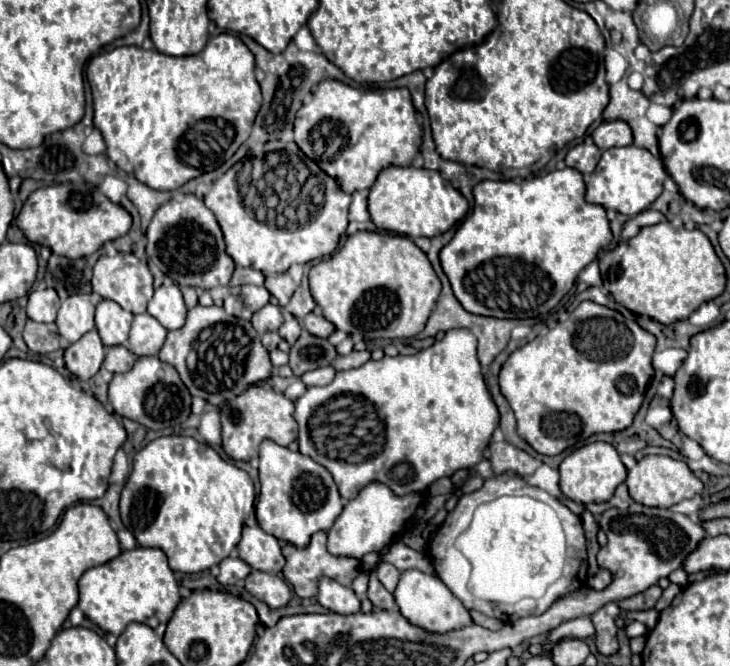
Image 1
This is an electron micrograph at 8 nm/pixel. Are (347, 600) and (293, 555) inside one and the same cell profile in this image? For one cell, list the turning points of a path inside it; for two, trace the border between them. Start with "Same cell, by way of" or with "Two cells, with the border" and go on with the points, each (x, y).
Two cells, with the border (314, 599), (318, 592), (319, 580), (323, 576), (328, 576), (330, 579), (339, 582), (339, 584), (344, 584), (345, 586), (351, 587)

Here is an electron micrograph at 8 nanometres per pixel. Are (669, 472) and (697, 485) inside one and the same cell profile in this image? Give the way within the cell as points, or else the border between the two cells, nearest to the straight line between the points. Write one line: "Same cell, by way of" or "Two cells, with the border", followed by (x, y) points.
Same cell, by way of (683, 473)

